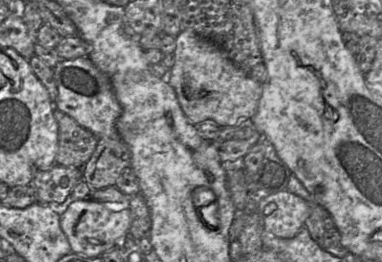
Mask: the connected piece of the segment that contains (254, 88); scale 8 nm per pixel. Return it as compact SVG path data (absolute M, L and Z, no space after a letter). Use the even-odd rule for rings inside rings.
M181 30L175 37L175 42L174 64L170 69L169 83L176 92L185 116L192 124L199 125L214 121L220 127L229 127L254 117L262 95L263 84L240 69L219 45L192 30Z

